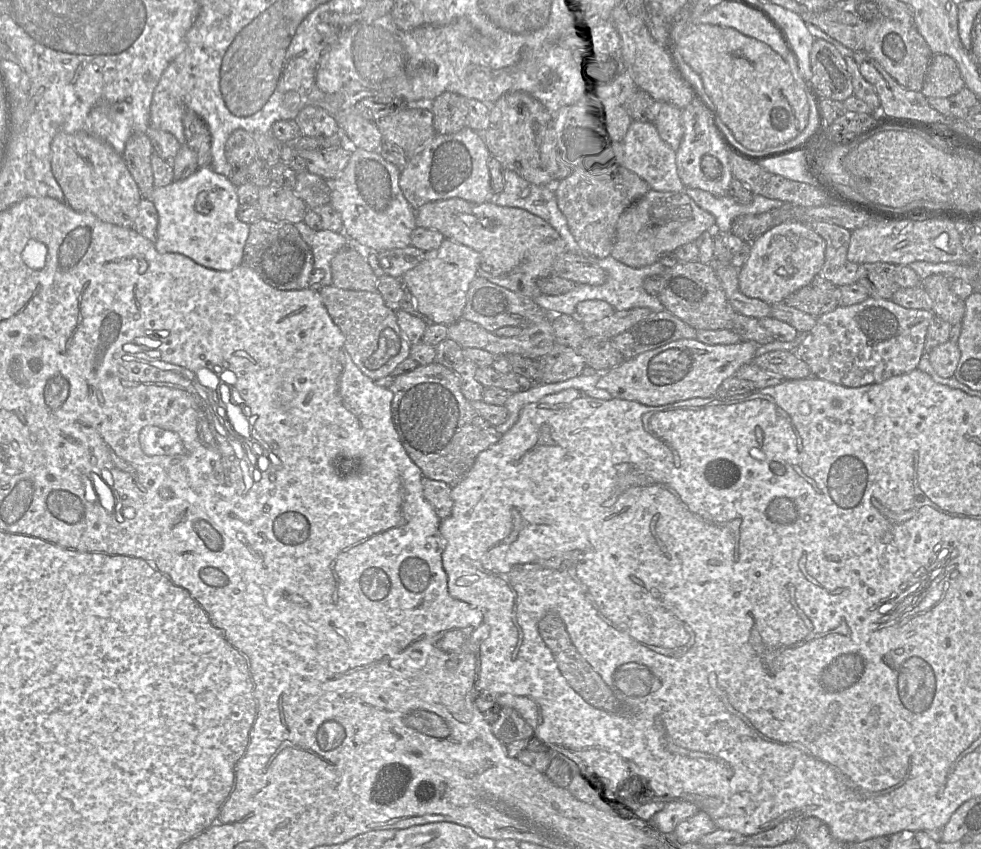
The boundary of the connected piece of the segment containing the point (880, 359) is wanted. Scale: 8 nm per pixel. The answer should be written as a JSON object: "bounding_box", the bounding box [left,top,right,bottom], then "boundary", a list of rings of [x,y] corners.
{"bounding_box":[794,297,933,387],"boundary":[[[869,297],[867,300],[851,305],[851,306],[837,306],[833,311],[827,312],[817,317],[816,325],[808,333],[799,333],[803,335],[802,342],[794,350],[795,354],[802,359],[810,367],[812,376],[820,378],[835,384],[846,387],[859,387],[867,384],[881,383],[893,376],[904,374],[915,370],[918,366],[920,358],[924,352],[924,343],[926,340],[927,329],[933,319],[932,312],[918,309],[907,309],[894,303],[892,300],[875,299]]]}

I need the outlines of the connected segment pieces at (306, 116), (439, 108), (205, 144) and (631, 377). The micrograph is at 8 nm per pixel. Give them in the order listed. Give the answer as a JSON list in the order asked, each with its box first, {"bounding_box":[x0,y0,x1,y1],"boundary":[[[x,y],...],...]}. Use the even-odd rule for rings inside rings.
[{"bounding_box":[294,106,341,137],"boundary":[[[318,106],[304,107],[294,120],[303,136],[330,137],[341,133],[336,117]]]},{"bounding_box":[432,91,467,134],"boundary":[[[446,91],[432,103],[433,126],[437,134],[455,134],[467,127],[467,99]]]},{"bounding_box":[183,110,211,167],"boundary":[[[186,110],[183,117],[185,143],[197,157],[198,167],[211,167],[211,135],[205,121],[192,110]]]},{"bounding_box":[596,339,758,406],"boundary":[[[680,339],[624,360],[617,367],[601,373],[596,386],[607,390],[613,398],[636,401],[646,406],[663,406],[692,398],[709,398],[715,396],[725,379],[736,376],[741,366],[752,362],[758,346],[753,341],[708,345],[697,339]]]}]

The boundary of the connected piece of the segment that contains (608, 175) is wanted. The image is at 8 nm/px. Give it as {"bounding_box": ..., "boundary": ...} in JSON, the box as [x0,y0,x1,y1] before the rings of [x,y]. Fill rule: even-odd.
{"bounding_box":[554,161,650,258],"boundary":[[[607,161],[582,162],[571,175],[554,184],[558,208],[565,216],[576,243],[585,255],[596,258],[606,258],[610,255],[620,215],[650,190],[650,185],[635,170],[626,164]]]}

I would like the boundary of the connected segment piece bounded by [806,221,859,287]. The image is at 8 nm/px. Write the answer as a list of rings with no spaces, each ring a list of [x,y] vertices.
[[[823,221],[806,224],[825,241],[825,260],[818,276],[837,287],[857,283],[859,264],[850,262],[847,258],[851,231]]]

